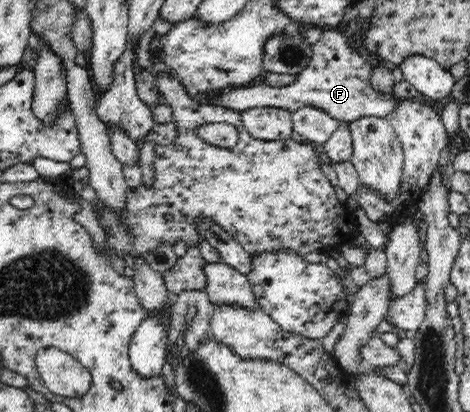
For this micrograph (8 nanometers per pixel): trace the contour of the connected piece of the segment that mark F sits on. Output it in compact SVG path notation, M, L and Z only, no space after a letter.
M323 28L322 38L316 45L312 45L311 49L312 58L308 67L298 73L288 85L268 87L262 84L236 88L220 97L214 97L210 101L211 105L232 108L240 113L256 107L274 107L291 113L296 113L304 107L314 107L339 122L350 122L368 115L384 118L396 111L402 101L406 101L394 91L386 94L372 88L370 76L373 66L356 49L350 47L348 39L336 28Z

